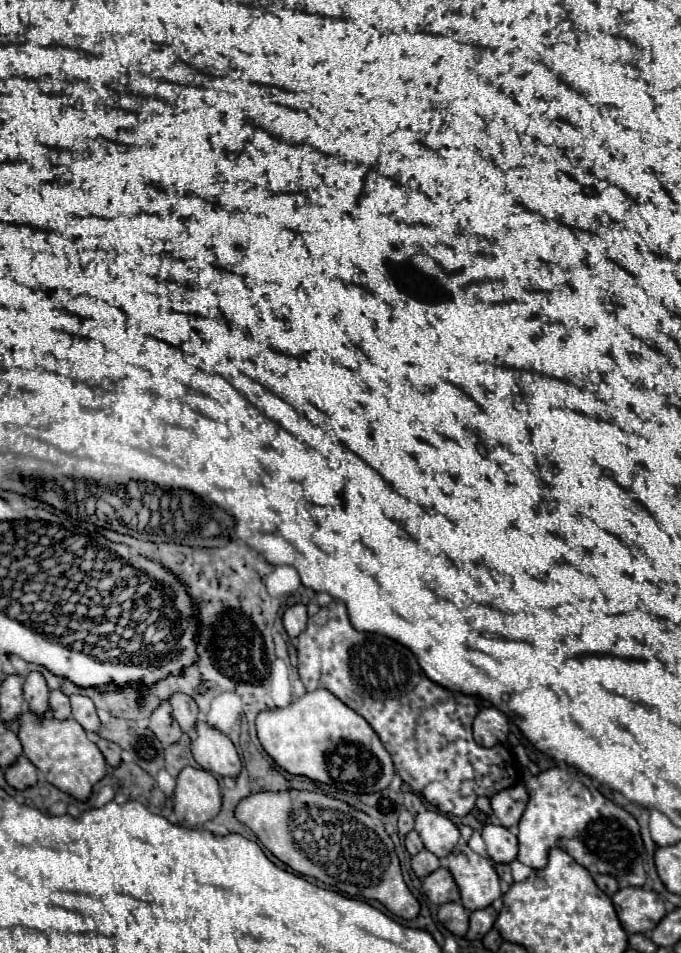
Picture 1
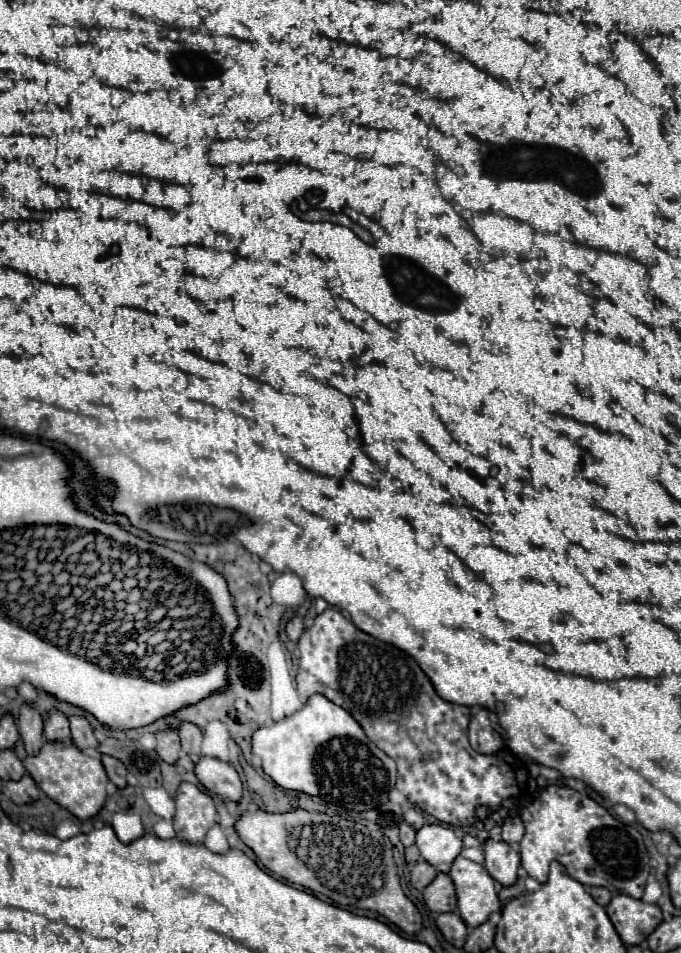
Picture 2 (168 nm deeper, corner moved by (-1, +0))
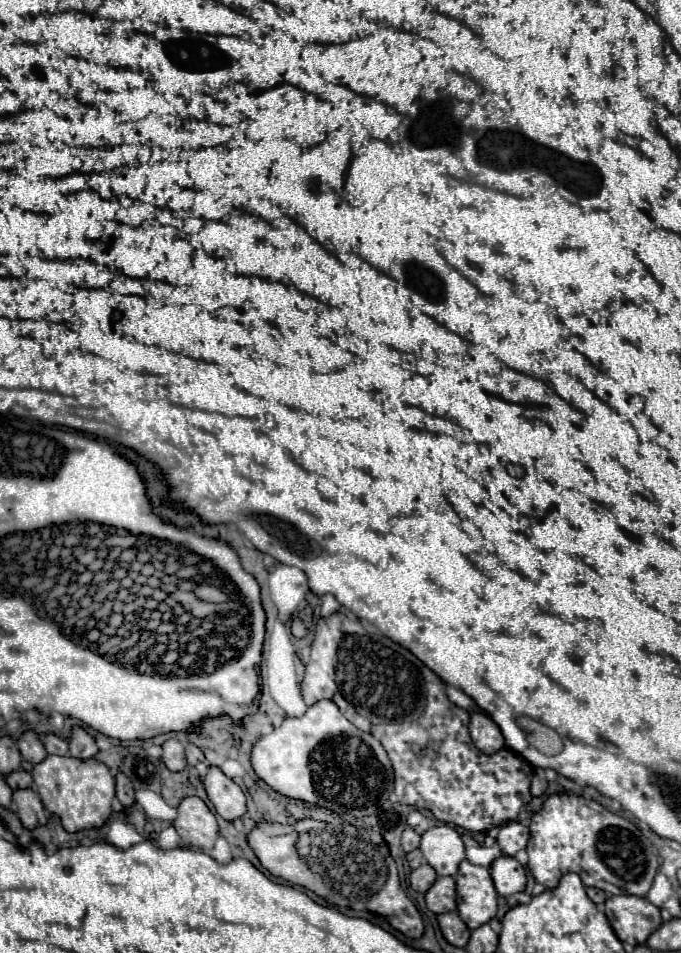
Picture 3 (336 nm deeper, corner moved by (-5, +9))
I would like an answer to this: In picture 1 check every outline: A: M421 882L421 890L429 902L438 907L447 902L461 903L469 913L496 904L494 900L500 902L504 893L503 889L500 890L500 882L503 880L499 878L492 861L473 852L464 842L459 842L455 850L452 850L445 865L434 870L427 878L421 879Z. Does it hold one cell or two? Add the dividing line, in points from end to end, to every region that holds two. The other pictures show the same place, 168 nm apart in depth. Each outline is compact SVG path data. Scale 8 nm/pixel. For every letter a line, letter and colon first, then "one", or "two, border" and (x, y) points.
A: two, border (445, 864), (455, 881), (461, 902)

